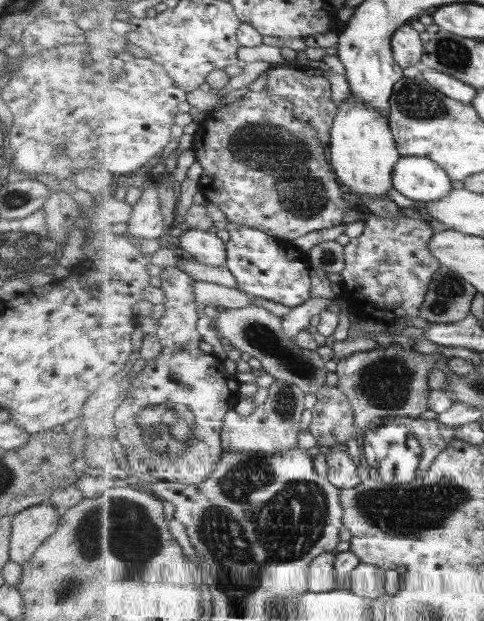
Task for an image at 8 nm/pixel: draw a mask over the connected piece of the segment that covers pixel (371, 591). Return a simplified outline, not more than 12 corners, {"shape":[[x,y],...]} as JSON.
{"shape":[[362,563],[350,591],[361,598],[385,595],[385,572]]}

